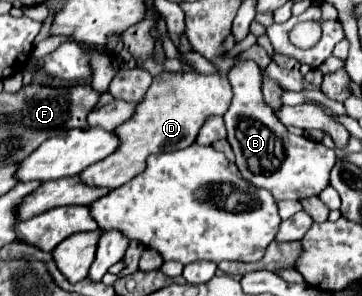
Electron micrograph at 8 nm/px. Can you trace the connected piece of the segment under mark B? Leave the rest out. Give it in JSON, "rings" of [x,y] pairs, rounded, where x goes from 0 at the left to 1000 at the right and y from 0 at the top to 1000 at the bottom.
{"rings":[[[663,209],[646,223],[635,236],[635,284],[646,331],[619,385],[619,419],[663,588],[702,628],[746,642],[757,676],[840,676],[878,662],[912,622],[912,574],[934,541],[928,507],[862,480],[845,459],[812,459],[790,426],[773,426],[773,405],[762,412],[751,372],[724,345],[724,264],[702,209]]]}

